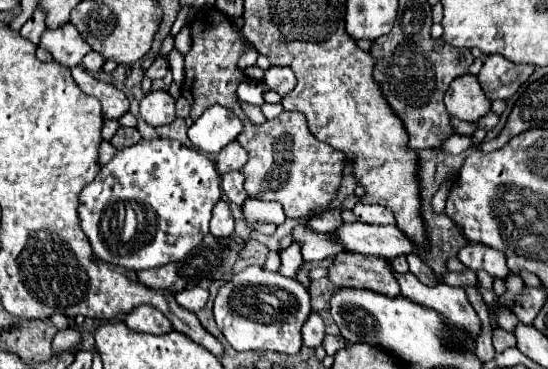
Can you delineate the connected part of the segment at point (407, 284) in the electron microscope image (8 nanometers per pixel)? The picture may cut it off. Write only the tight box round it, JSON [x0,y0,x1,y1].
[391,269,481,337]

